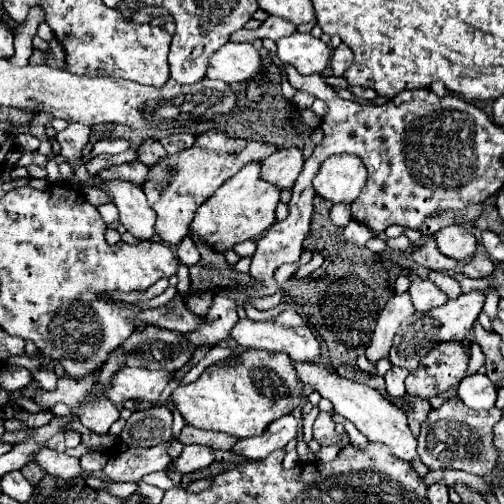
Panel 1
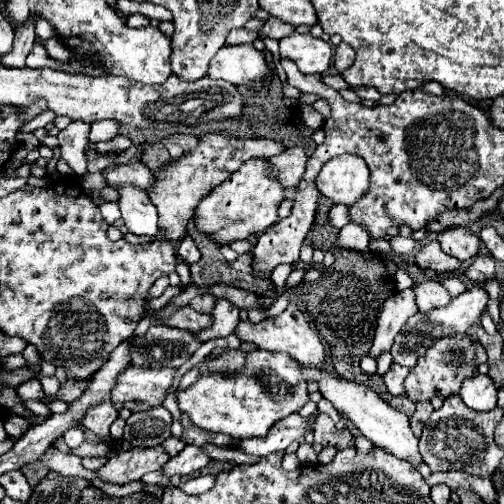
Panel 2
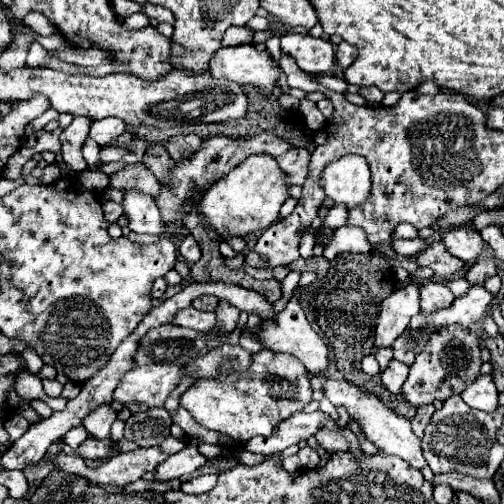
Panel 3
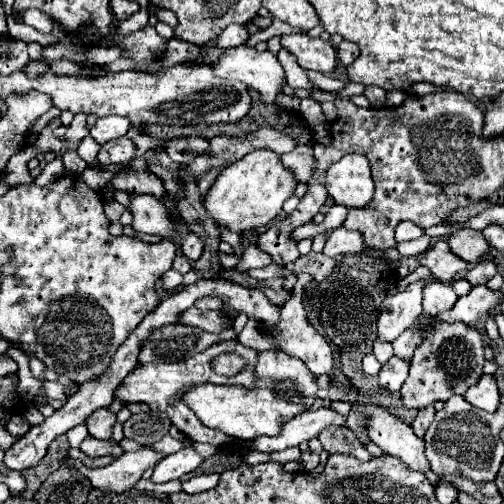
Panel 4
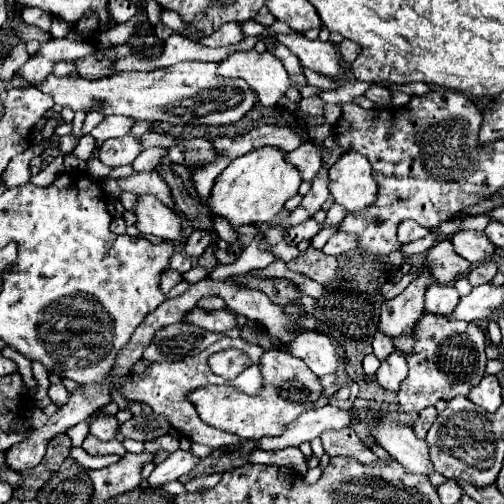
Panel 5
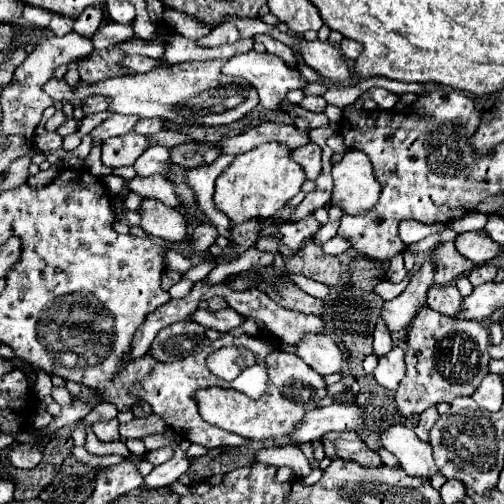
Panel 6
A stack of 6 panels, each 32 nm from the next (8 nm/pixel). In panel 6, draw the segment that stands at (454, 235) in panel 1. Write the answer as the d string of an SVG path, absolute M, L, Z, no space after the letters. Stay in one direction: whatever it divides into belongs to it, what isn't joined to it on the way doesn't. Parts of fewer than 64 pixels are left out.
M484 230L458 234L454 240L454 246L462 256L468 256L468 260L474 262L476 266L486 264L500 252L500 248L496 248L496 244L492 244L492 240L488 240L488 234Z

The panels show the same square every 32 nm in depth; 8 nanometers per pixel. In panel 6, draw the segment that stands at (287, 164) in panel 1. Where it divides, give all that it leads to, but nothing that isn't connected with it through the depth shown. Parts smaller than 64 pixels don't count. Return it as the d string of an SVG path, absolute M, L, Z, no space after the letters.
M308 142L292 152L292 160L298 162L306 174L306 180L316 180L316 176L322 172L322 150L318 144Z

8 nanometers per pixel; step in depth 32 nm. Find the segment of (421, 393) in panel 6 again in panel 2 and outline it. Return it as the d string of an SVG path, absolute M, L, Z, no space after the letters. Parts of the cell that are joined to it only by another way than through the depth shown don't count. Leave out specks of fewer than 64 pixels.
M452 336L452 340L434 340L434 346L428 348L428 352L424 356L418 358L416 368L410 370L404 388L406 388L406 396L416 402L416 400L432 400L434 396L438 398L448 398L452 394L458 394L460 384L468 378L474 376L474 346L476 342L470 340L468 336Z

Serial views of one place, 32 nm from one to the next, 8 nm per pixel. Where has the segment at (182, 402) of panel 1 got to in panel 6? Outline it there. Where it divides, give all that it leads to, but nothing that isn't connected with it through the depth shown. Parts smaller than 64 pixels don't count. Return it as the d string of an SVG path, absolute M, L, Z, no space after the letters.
M272 350L266 356L264 364L268 372L268 388L260 398L248 398L246 394L234 388L204 388L194 394L200 416L212 426L218 426L222 430L250 440L280 438L292 432L292 428L302 420L304 412L316 408L326 396L324 378L312 372L312 368L308 368L308 364L304 364L304 360L300 360L296 354L282 350Z

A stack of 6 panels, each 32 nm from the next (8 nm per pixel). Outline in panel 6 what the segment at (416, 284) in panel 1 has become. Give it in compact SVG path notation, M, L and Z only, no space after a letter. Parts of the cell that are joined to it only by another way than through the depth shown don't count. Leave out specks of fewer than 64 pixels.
M448 284L448 286L432 286L428 290L428 296L426 296L426 306L432 308L434 312L440 312L440 314L446 314L446 316L454 316L456 308L460 308L460 292L454 284Z

